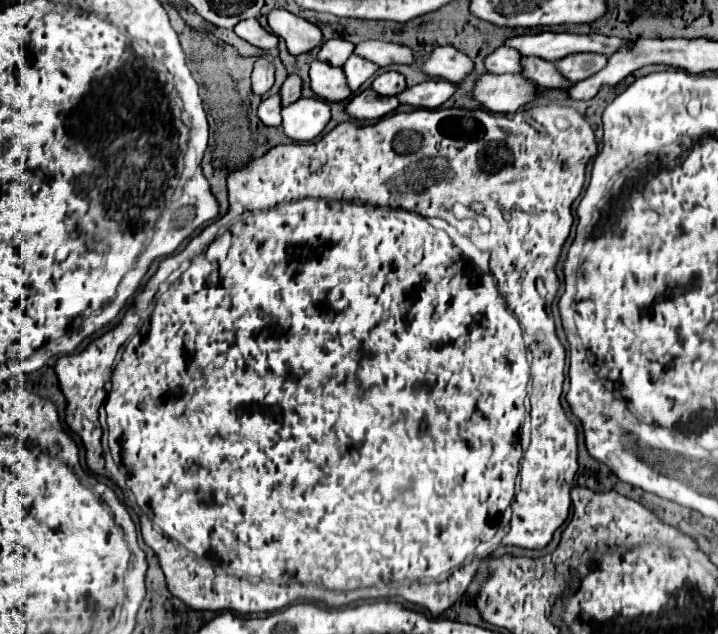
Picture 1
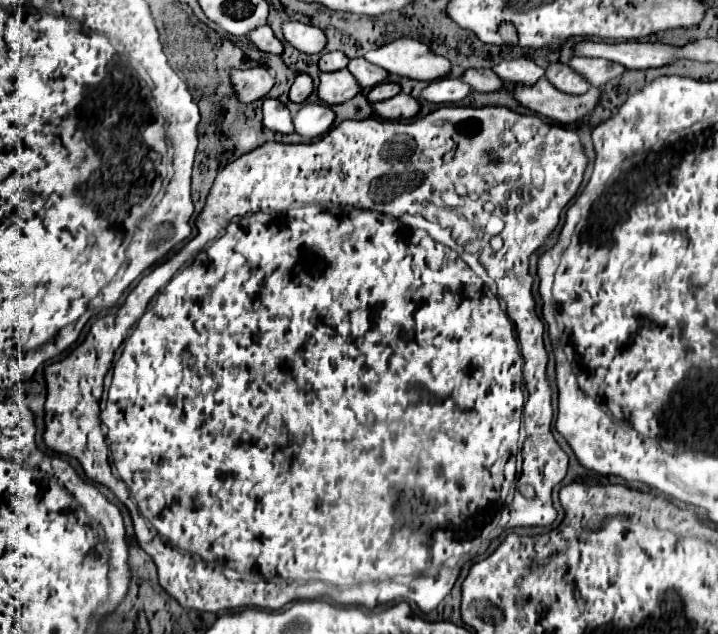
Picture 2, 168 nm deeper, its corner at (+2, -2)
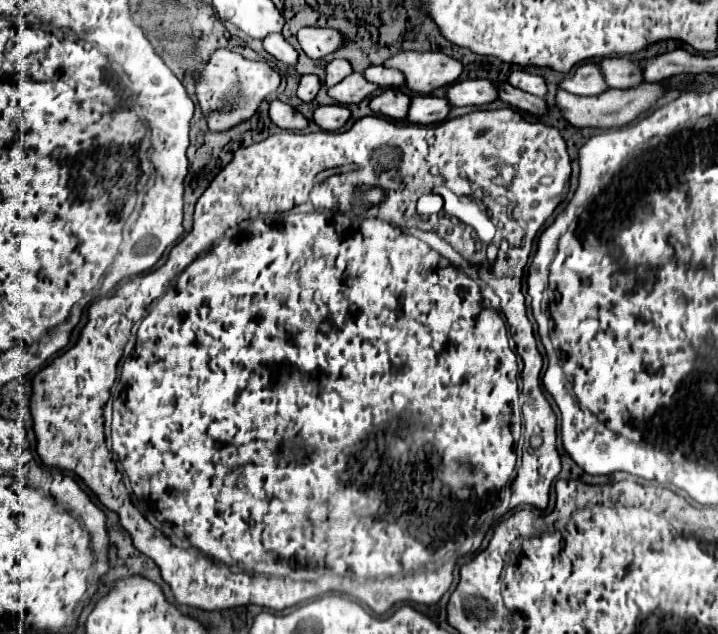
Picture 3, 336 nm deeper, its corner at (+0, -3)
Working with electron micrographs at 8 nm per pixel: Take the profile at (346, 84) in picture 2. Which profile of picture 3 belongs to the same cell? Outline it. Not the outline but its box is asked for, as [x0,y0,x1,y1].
[328,72,378,106]

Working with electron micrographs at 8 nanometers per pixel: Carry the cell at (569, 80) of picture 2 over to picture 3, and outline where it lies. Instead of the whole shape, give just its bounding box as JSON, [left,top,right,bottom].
[560,64,606,96]

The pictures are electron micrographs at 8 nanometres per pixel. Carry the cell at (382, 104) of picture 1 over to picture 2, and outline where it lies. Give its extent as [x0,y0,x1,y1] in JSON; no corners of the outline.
[372,93,420,119]

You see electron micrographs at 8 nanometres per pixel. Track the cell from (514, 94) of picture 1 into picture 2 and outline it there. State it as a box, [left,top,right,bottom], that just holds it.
[516,77,602,123]

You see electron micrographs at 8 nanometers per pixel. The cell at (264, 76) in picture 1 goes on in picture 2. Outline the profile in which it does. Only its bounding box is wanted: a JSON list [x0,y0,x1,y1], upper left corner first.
[230,67,274,103]

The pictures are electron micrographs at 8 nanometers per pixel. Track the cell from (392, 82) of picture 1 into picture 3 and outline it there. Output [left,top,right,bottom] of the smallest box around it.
[370,88,410,120]

